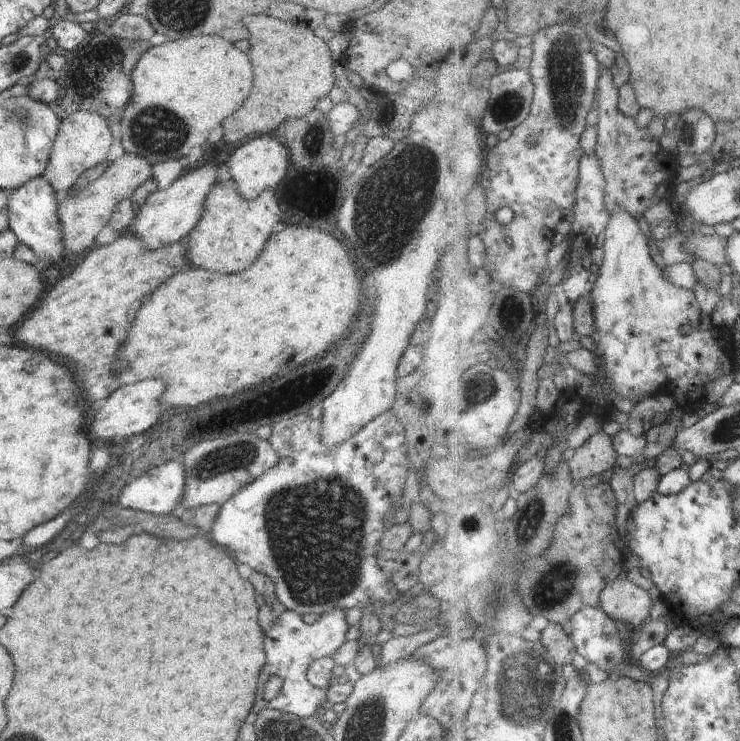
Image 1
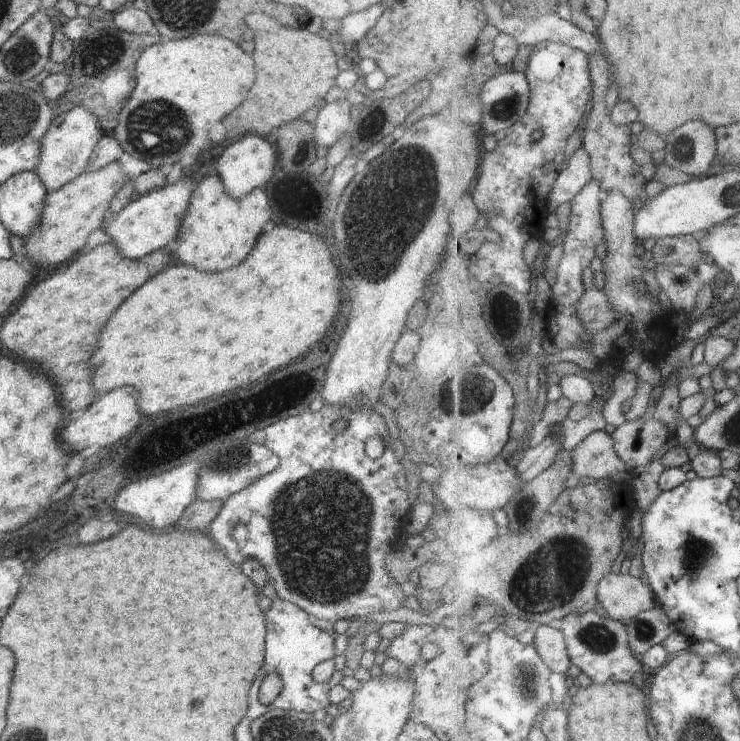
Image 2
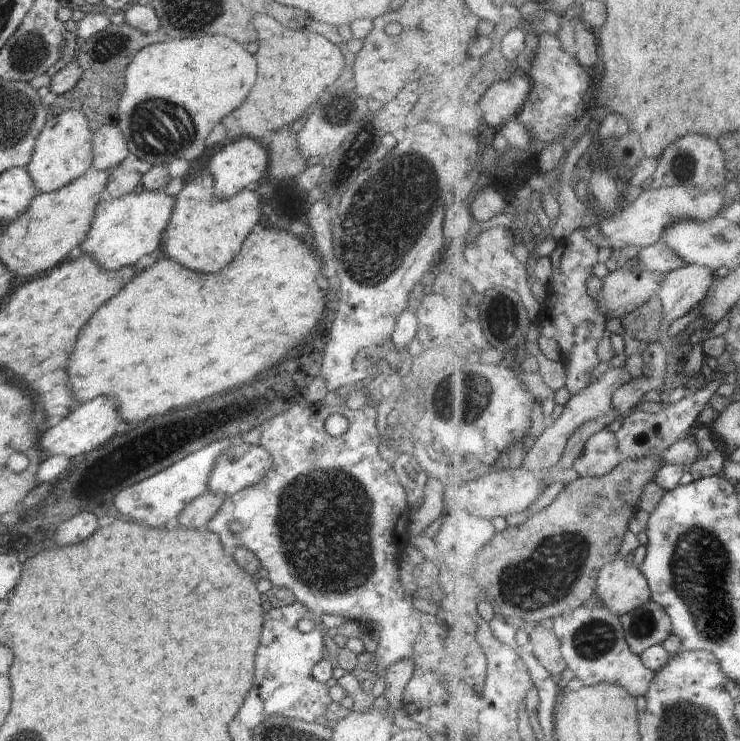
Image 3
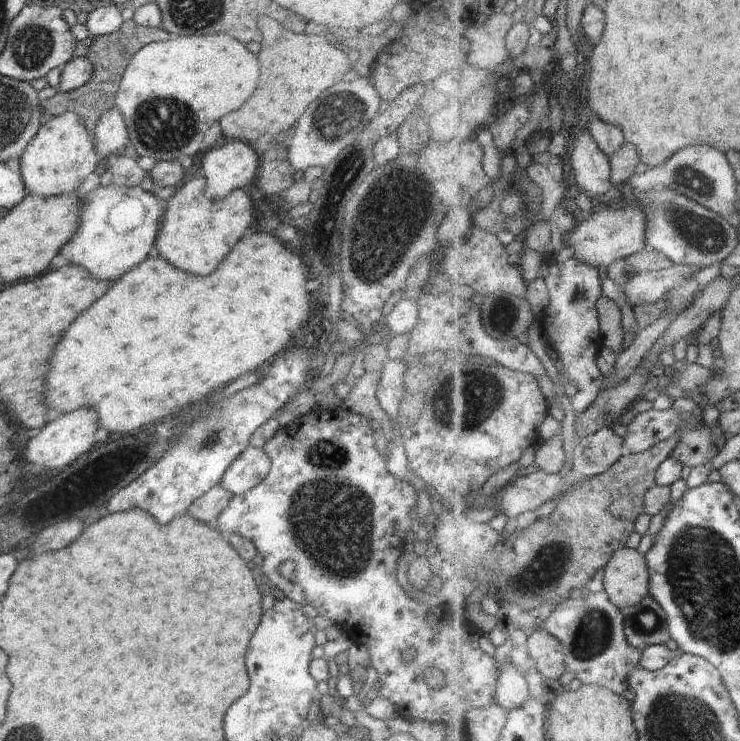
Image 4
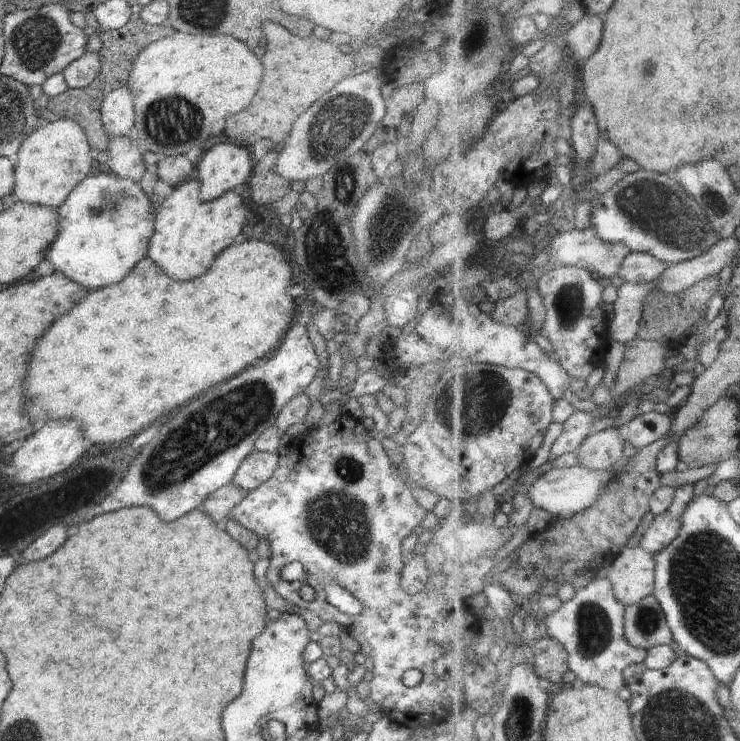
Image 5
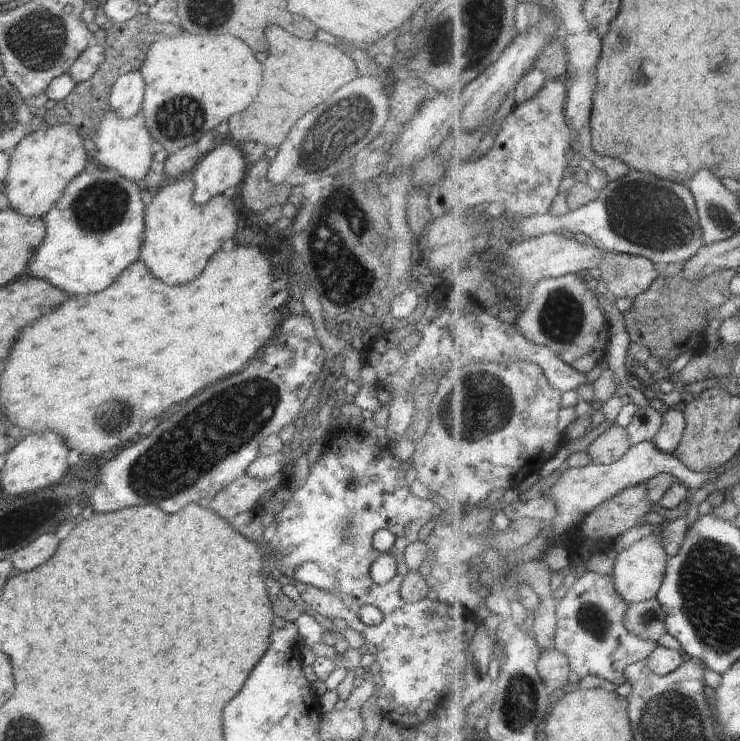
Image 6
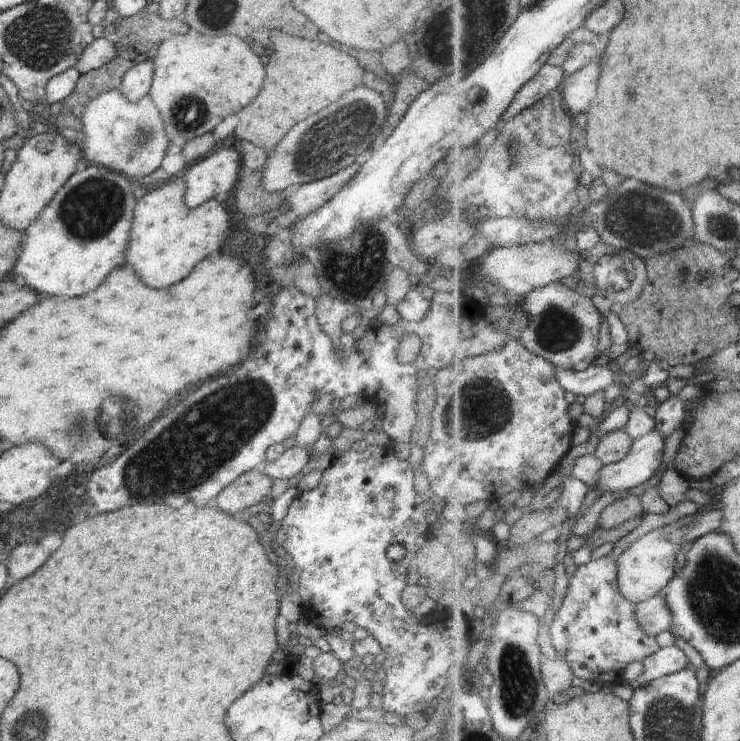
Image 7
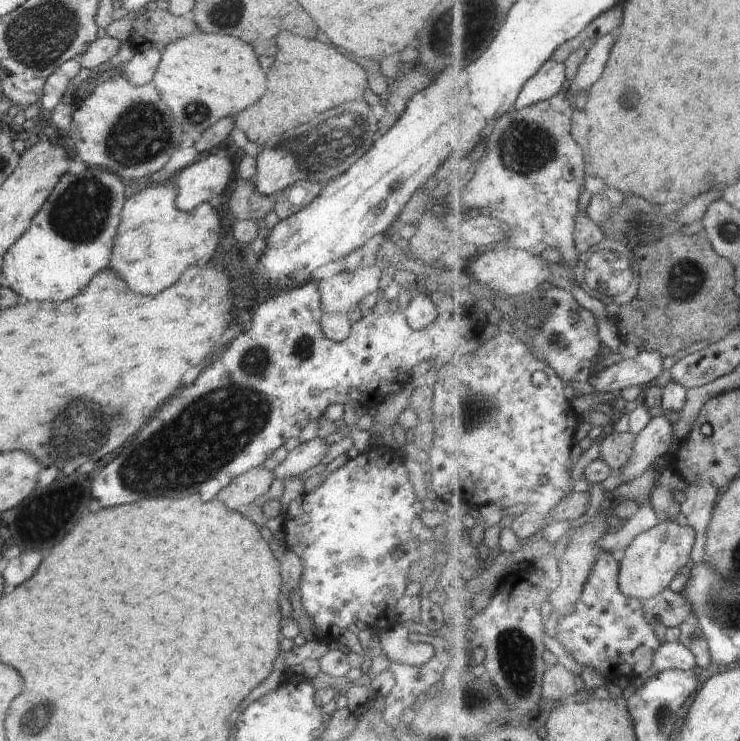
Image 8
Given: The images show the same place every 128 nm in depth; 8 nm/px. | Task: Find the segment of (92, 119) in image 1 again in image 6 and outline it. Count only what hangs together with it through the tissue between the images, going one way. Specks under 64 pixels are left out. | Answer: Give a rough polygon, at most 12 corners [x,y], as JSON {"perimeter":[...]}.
{"perimeter":[[70,125],[28,134],[2,190],[25,218],[45,216],[88,166]]}

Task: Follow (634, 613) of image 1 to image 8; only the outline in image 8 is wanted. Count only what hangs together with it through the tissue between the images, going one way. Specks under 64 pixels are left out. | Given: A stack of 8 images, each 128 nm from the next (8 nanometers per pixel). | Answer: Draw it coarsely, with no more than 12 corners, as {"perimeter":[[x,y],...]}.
{"perimeter":[[663,519],[621,554],[621,587],[648,601],[690,562],[696,530]]}

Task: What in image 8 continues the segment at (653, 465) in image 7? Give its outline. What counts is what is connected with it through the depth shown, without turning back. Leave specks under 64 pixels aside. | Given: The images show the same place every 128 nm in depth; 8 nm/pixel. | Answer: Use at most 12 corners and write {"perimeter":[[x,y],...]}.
{"perimeter":[[654,417],[638,435],[624,480],[642,476],[672,450],[674,426]]}

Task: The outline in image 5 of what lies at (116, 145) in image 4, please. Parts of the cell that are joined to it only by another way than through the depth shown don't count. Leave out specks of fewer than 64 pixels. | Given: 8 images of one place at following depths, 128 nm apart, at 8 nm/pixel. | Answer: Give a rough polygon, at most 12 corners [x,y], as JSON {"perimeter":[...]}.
{"perimeter":[[124,84],[101,105],[110,137],[134,129],[134,94]]}

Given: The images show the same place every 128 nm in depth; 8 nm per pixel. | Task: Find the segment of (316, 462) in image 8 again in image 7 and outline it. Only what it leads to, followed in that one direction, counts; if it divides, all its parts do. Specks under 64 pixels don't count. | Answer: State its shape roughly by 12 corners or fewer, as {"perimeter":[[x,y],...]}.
{"perimeter":[[296,445],[256,469],[273,480],[290,480],[311,453]]}

